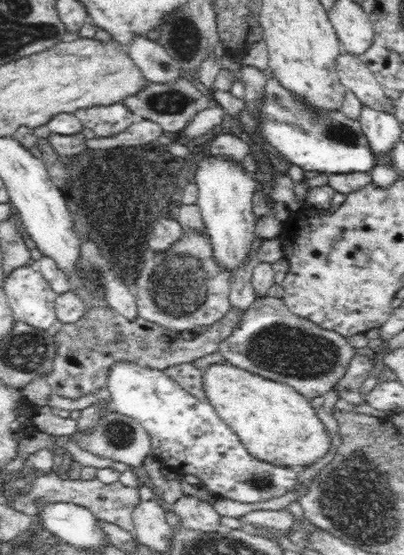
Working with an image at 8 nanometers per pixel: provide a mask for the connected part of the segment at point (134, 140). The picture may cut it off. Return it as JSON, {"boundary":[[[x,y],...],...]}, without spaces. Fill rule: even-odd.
{"boundary":[[[138,119],[127,129],[109,137],[94,137],[86,140],[88,151],[95,149],[111,149],[123,146],[140,146],[156,141],[164,129],[155,122],[146,119]]]}

